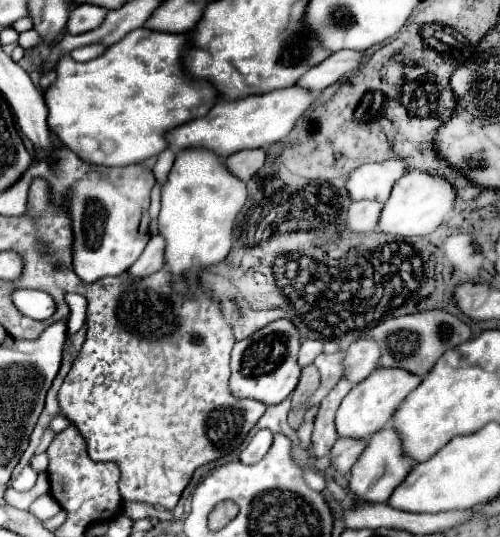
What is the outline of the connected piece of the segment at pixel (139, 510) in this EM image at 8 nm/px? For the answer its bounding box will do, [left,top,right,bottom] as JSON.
[122,501,173,521]

